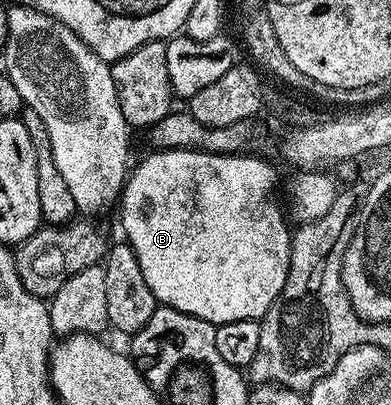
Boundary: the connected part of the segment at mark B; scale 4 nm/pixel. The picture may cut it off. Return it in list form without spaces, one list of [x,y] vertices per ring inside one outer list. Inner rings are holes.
[[[163,149],[160,151],[150,152],[150,157],[145,157],[141,161],[141,165],[134,164],[131,172],[128,174],[125,187],[121,191],[119,198],[119,210],[121,209],[121,229],[125,232],[124,240],[135,251],[135,259],[139,259],[139,267],[143,267],[143,279],[147,279],[147,287],[151,287],[151,291],[157,297],[158,302],[162,306],[170,309],[178,309],[192,317],[198,317],[204,321],[210,321],[213,325],[222,325],[228,321],[238,321],[239,319],[247,319],[248,321],[256,321],[264,317],[265,313],[271,307],[271,303],[275,303],[275,299],[279,295],[279,291],[283,291],[283,283],[287,283],[287,271],[291,263],[291,247],[293,239],[291,236],[290,226],[287,224],[286,218],[281,217],[249,217],[265,200],[269,197],[269,192],[273,189],[273,169],[265,161],[260,161],[257,157],[245,157],[246,155],[230,155],[228,153],[206,153],[199,149]]]

